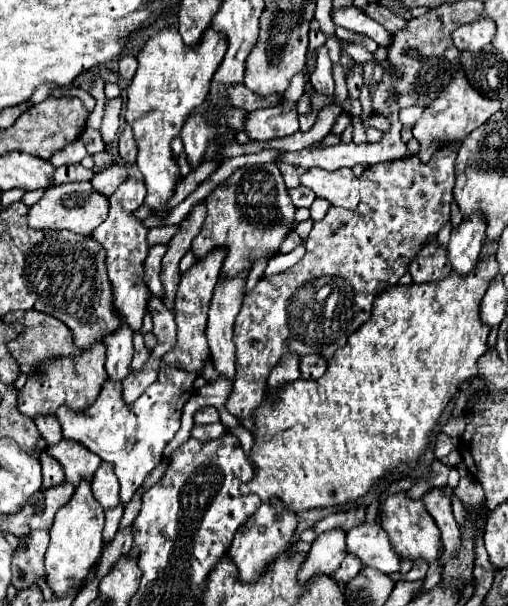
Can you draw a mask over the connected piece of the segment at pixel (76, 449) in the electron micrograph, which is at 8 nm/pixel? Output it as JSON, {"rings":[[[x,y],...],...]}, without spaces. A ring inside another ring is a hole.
{"rings":[[[61,439],[57,445],[49,445],[47,453],[53,455],[65,467],[67,481],[73,485],[77,485],[81,479],[91,481],[93,473],[101,465],[99,455],[87,451],[87,447],[83,447],[81,443],[67,441],[67,439]]]}

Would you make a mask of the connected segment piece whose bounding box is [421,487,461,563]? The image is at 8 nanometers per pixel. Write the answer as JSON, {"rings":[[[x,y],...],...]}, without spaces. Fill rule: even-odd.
{"rings":[[[437,487],[437,489],[431,489],[429,493],[423,495],[421,499],[427,507],[427,511],[431,513],[431,517],[435,519],[439,531],[441,531],[441,539],[443,539],[443,545],[445,545],[445,555],[441,559],[441,563],[445,563],[447,557],[451,557],[459,545],[459,525],[453,517],[453,511],[451,511],[451,499],[447,497],[447,493]]]}

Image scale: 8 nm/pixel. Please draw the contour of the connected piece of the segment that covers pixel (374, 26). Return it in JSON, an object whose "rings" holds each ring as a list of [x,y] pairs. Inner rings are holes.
{"rings":[[[355,7],[333,11],[333,21],[339,27],[345,27],[345,29],[351,29],[355,33],[363,33],[363,35],[371,37],[377,45],[389,47],[393,41],[393,35],[389,31],[385,31],[383,25],[379,25],[377,21],[371,21],[369,17],[365,17],[363,11],[359,11]]]}

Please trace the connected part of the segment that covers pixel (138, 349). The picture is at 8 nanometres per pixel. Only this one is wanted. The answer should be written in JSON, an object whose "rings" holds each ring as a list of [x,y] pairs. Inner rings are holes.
{"rings":[[[127,179],[111,197],[111,209],[109,209],[109,217],[93,231],[91,237],[95,237],[107,251],[107,271],[109,271],[109,281],[113,285],[113,303],[117,307],[117,311],[125,317],[125,321],[131,325],[131,329],[135,331],[133,337],[133,345],[135,345],[135,353],[131,359],[131,369],[139,369],[143,367],[143,363],[149,357],[149,349],[143,345],[143,335],[139,333],[141,321],[147,313],[147,301],[149,301],[149,287],[145,283],[145,269],[143,263],[147,259],[149,253],[149,243],[147,243],[147,233],[149,227],[143,225],[141,219],[137,219],[133,213],[143,205],[147,195],[147,189],[141,181],[135,179]]]}

